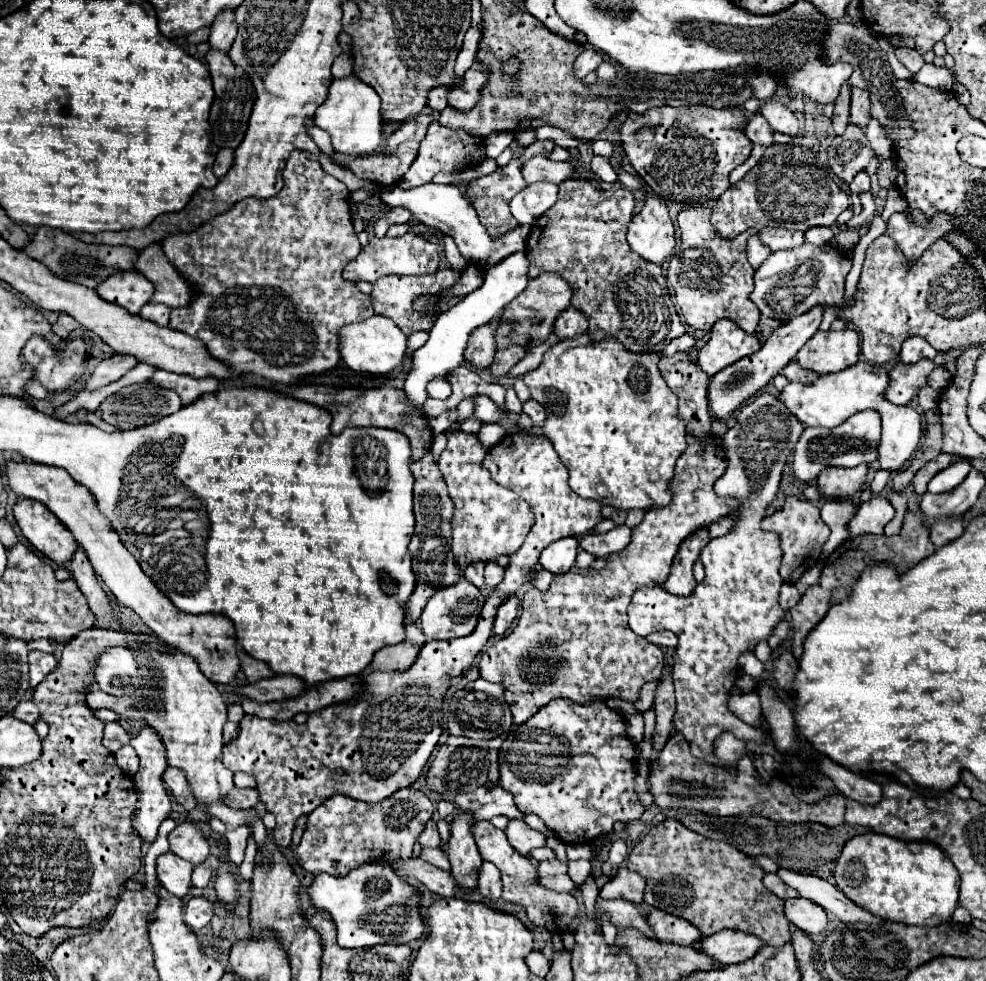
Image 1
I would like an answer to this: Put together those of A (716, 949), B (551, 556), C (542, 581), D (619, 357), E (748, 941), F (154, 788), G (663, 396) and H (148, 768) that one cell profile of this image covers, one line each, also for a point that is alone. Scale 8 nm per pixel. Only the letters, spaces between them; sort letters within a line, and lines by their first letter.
A E
B
C
D G
F H

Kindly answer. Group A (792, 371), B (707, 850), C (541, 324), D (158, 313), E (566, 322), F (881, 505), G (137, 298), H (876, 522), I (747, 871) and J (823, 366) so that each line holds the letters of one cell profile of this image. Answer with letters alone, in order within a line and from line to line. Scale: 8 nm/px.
A
B I
C
D
E
F H
G
J

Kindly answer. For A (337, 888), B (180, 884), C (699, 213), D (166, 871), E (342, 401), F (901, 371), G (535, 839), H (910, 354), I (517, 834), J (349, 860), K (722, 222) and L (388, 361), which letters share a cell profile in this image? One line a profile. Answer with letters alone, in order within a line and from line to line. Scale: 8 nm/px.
A
B D
C
E
F
G I
H
J
K
L

